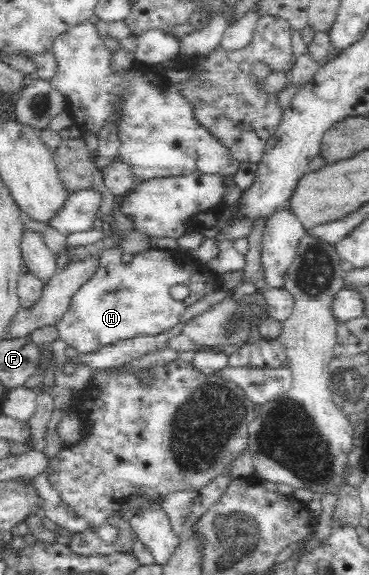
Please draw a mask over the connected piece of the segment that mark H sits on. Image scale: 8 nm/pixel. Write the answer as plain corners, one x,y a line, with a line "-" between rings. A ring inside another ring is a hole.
121,248
101,251
101,258
99,258
94,276
87,279
87,282
82,284
72,296
68,313
56,325
59,338
66,342
68,347
76,348
78,352
95,352
105,345
116,343
118,340
160,335
177,326
181,314
189,306
192,306
193,302
219,288
219,280
215,273
201,270
201,266
183,258
181,254
177,254
176,250
173,252
150,248
133,254
133,259
128,263
124,263
122,257
-
175,284
184,284
188,287
190,293
186,299
180,301
171,297
169,292

